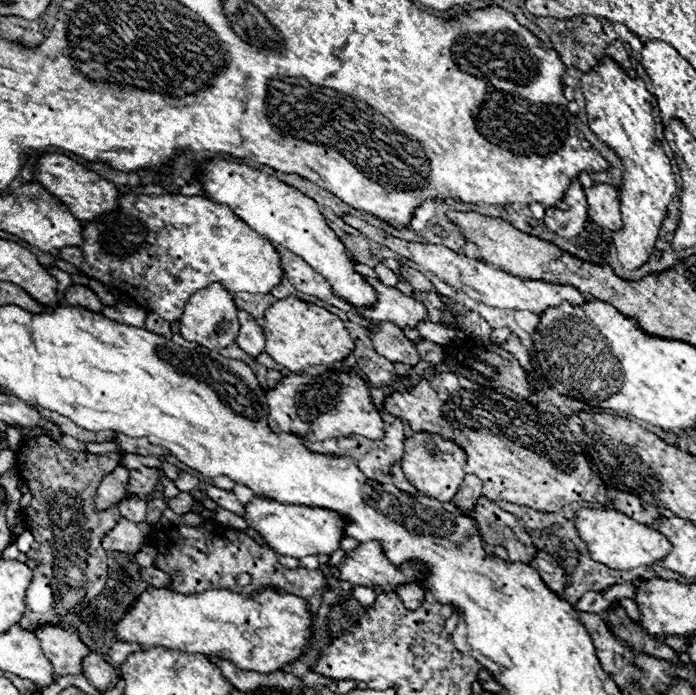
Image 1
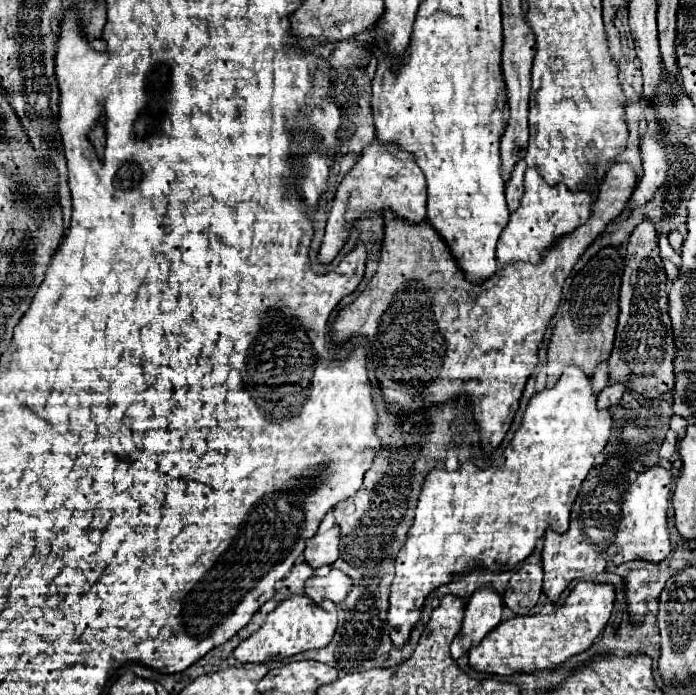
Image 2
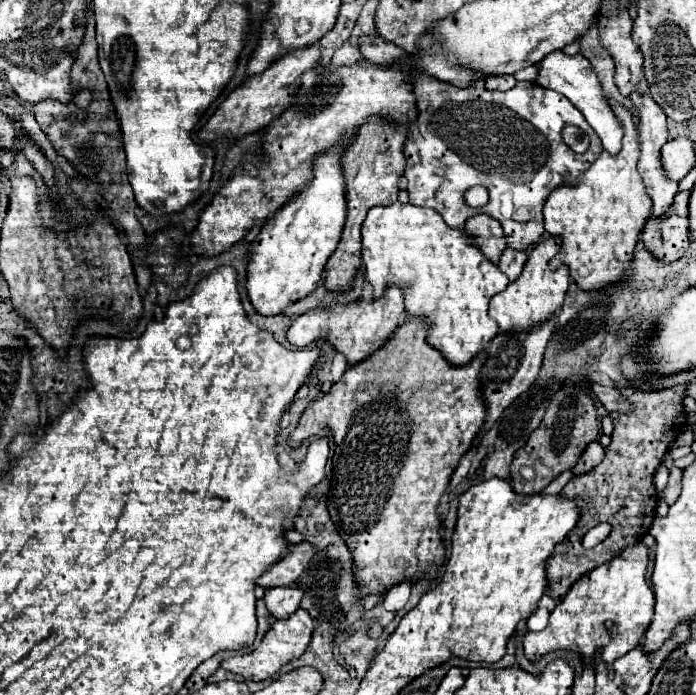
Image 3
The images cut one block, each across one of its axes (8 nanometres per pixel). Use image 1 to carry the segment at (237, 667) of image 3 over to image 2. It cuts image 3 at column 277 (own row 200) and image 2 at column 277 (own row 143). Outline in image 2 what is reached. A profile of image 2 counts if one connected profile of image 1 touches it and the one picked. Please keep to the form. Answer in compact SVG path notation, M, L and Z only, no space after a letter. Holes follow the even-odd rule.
M294 594L278 602L278 606L266 616L264 624L246 640L238 644L234 650L236 660L248 662L248 664L258 664L258 662L268 662L268 660L284 660L290 658L298 652L312 650L312 648L322 648L330 644L334 636L334 628L338 626L338 612L332 602L326 604L316 604L304 594Z

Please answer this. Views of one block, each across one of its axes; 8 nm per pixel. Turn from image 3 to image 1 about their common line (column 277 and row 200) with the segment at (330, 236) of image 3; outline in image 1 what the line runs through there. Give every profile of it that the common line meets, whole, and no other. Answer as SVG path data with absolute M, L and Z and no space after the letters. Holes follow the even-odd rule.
M226 160L206 162L202 184L210 200L230 206L232 212L254 232L304 258L322 278L330 282L338 298L358 308L370 308L378 302L376 290L364 280L362 274L354 270L354 260L346 254L346 246L326 224L326 218L320 214L318 204L312 198L294 186L276 180L274 176L242 164L230 164Z

